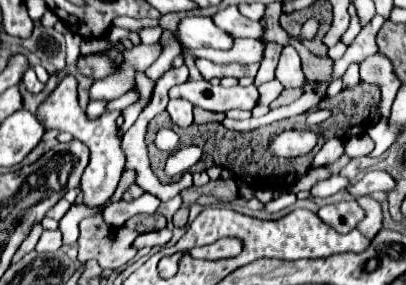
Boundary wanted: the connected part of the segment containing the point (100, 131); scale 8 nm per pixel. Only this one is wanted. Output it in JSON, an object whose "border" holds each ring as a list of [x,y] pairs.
{"border":[[[67,74],[54,88],[54,94],[50,94],[36,110],[36,116],[40,124],[44,124],[44,132],[58,130],[58,132],[70,132],[74,138],[84,142],[90,150],[89,164],[81,177],[80,187],[84,192],[84,204],[86,206],[100,206],[104,204],[116,190],[116,184],[120,180],[120,174],[124,172],[126,160],[124,150],[120,148],[120,136],[116,118],[118,112],[104,112],[98,120],[88,120],[86,112],[81,109],[78,103],[78,80],[74,75]]]}

